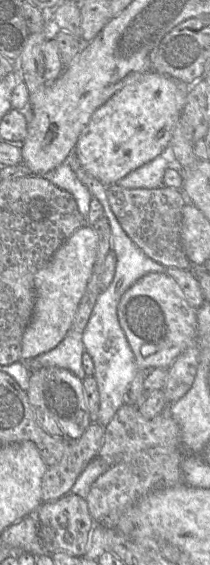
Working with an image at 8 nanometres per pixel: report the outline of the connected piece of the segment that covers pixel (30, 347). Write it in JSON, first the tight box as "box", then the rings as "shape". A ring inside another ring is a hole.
{"box":[22,226,98,360],"shape":[[[93,226],[76,230],[35,275],[35,305],[22,337],[22,360],[30,360],[57,347],[70,331],[79,302],[91,277],[98,251],[98,235]]]}

